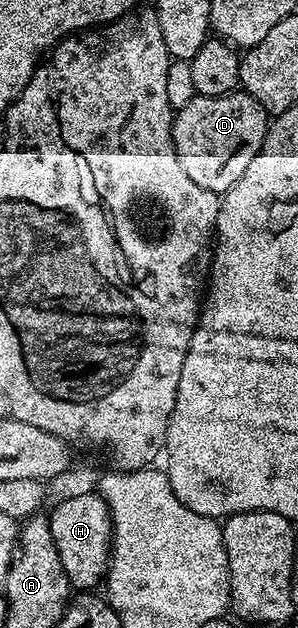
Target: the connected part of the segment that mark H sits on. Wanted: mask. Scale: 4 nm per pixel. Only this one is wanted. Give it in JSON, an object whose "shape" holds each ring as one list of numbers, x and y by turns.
{"shape":[[90,490,90,492,82,492,79,496,70,496,67,500,62,500,54,508,54,513,49,513,48,516,50,522,50,529,52,530,52,538,56,542,56,550,60,554,60,562,64,562,64,574,68,574,68,582,70,583,71,589,74,590,94,590,94,588,103,583,104,577,110,570,110,550,112,547,112,525,110,522,110,507,105,504,102,497,98,495,97,491]]}

